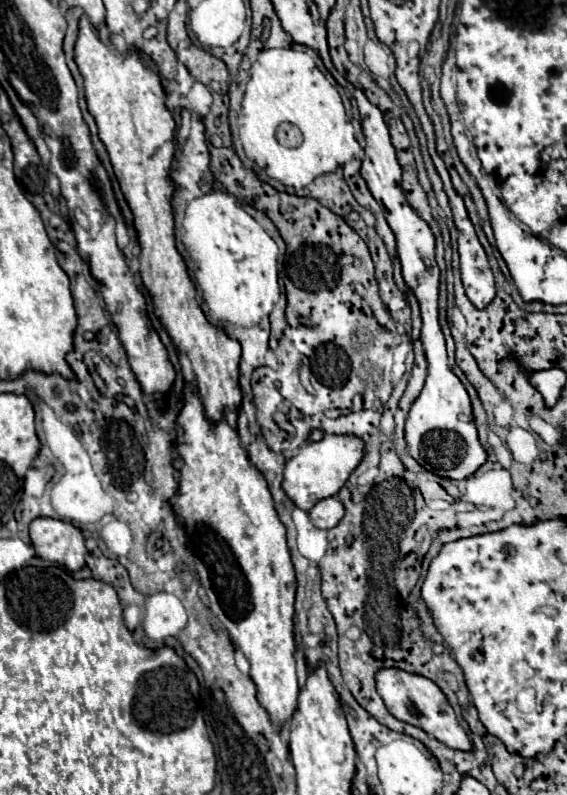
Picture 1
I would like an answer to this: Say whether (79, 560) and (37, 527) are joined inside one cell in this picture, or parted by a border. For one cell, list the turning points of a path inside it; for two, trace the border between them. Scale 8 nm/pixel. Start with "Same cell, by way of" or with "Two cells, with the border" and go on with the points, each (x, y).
Same cell, by way of (65, 528)

